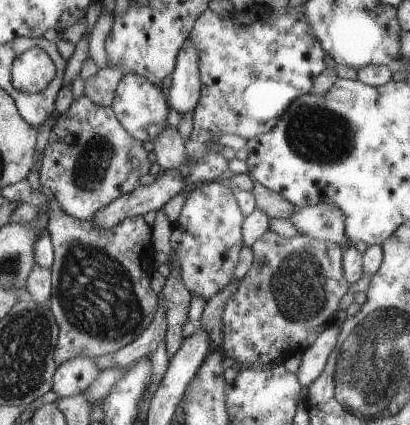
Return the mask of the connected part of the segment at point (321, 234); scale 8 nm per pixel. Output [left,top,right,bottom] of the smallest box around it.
[288,204,345,244]

